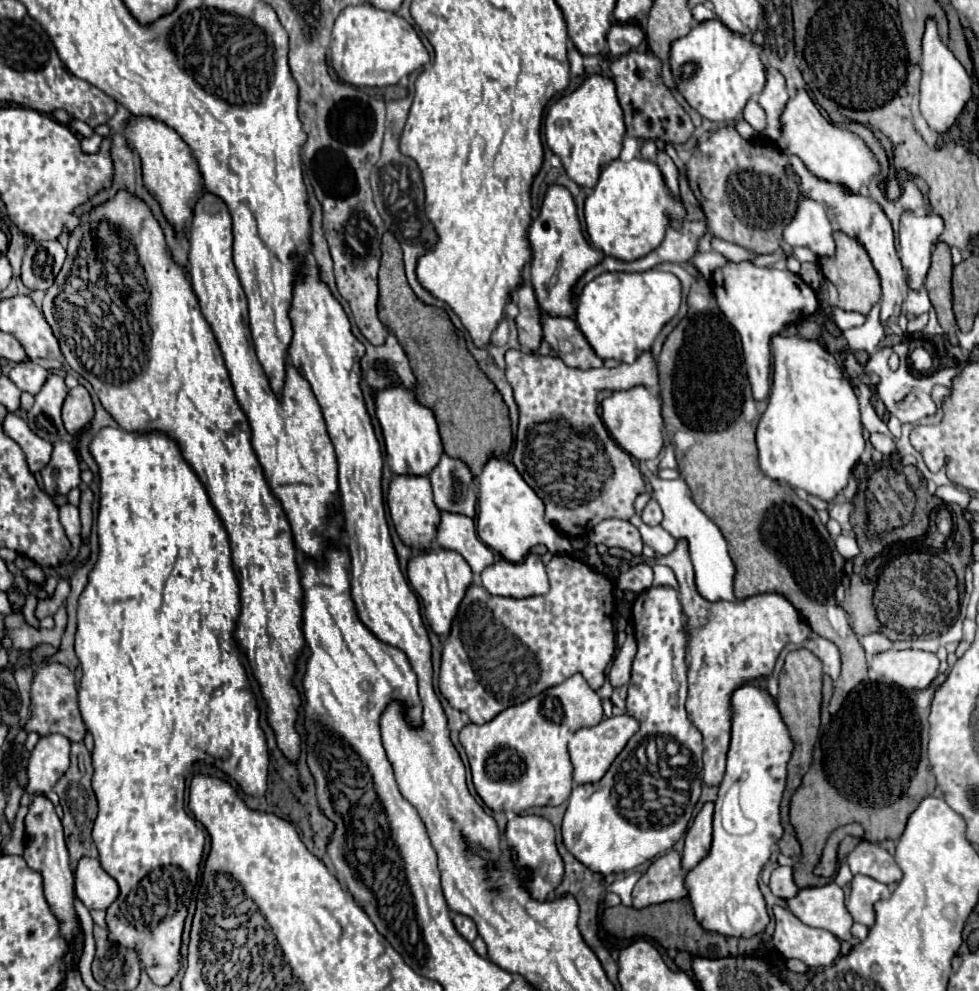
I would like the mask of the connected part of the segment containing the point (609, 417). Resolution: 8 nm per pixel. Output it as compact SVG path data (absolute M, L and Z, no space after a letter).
M633 387L627 391L615 391L601 403L601 417L613 439L635 459L647 461L655 459L663 449L663 419L661 419L661 399L653 395L647 387Z

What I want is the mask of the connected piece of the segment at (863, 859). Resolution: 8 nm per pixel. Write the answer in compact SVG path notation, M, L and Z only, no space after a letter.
M861 841L847 857L847 865L853 875L867 875L885 885L897 883L903 873L895 863L895 857L889 855L881 845Z

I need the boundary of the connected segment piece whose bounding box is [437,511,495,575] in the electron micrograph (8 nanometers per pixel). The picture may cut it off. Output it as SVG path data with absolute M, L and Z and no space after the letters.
M441 513L441 525L437 531L437 545L447 551L459 553L479 575L485 567L495 563L495 553L477 537L473 519L457 513Z

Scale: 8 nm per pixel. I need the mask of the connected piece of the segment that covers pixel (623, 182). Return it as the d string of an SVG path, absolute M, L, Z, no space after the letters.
M615 159L603 167L599 183L585 201L585 223L591 245L621 261L635 261L661 245L671 221L685 221L681 199L671 197L653 161Z

